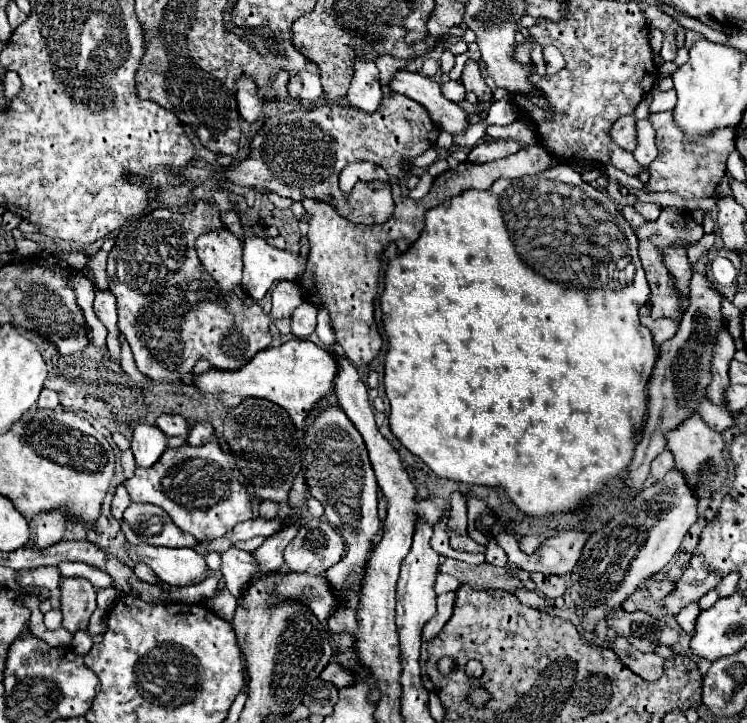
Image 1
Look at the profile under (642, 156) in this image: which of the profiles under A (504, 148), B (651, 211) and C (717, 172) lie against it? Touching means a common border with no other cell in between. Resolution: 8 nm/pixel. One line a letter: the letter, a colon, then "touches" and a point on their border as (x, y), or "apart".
A: apart
B: apart
C: touches (655, 142)

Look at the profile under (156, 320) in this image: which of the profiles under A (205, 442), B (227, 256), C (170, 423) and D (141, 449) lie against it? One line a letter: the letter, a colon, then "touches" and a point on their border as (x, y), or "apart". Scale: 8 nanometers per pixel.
A: apart
B: touches (202, 262)
C: apart
D: apart

